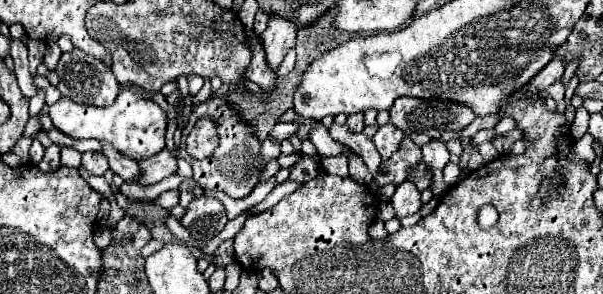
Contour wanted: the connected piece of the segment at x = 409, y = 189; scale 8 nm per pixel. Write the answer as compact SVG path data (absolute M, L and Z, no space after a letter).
M403 182L401 186L397 186L391 204L397 212L397 218L415 214L421 208L421 200L419 200L419 190L411 184L411 182Z

